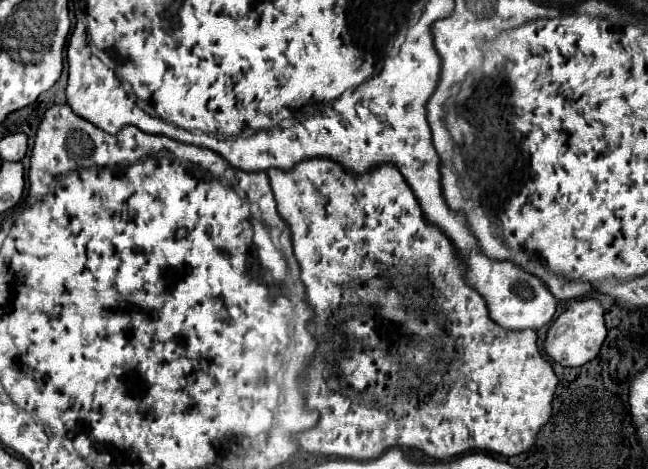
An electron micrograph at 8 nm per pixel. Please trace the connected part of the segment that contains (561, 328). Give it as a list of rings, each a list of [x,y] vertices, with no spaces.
[[[593,298],[575,300],[567,308],[567,312],[563,312],[551,324],[551,328],[547,332],[547,338],[543,342],[543,350],[553,362],[557,362],[561,366],[567,366],[567,368],[577,368],[577,366],[587,364],[589,360],[593,360],[599,354],[599,348],[601,348],[605,336],[607,336],[607,330],[605,330],[601,304]]]

